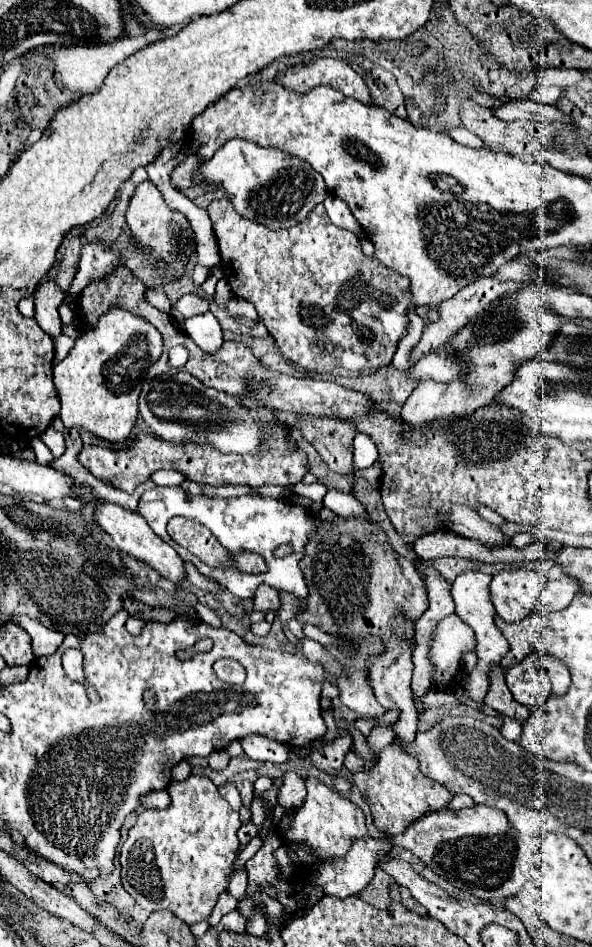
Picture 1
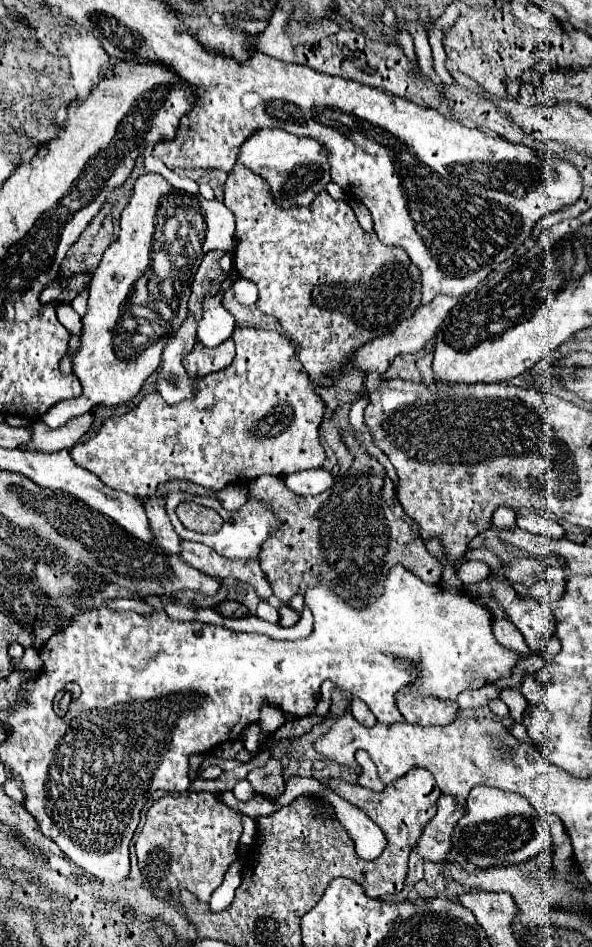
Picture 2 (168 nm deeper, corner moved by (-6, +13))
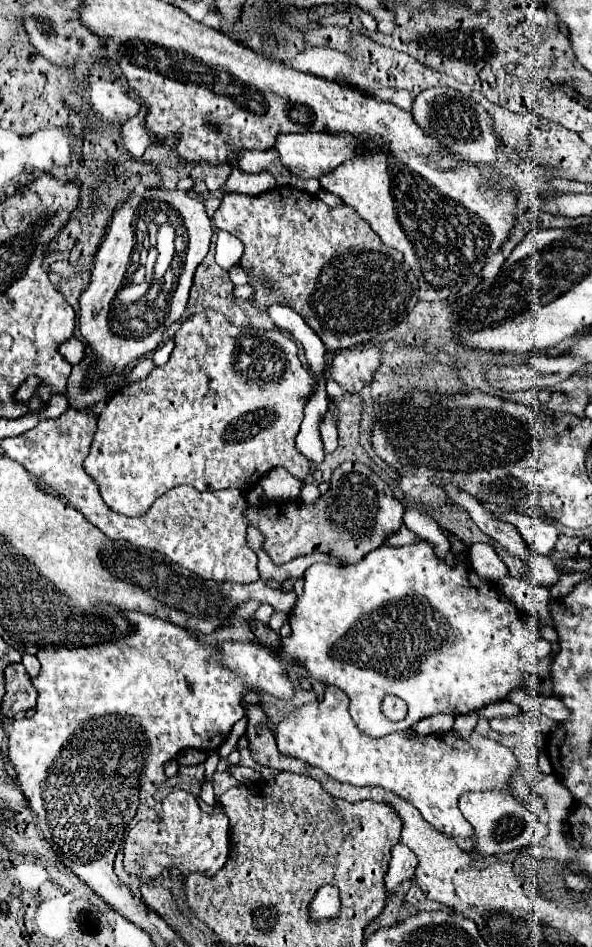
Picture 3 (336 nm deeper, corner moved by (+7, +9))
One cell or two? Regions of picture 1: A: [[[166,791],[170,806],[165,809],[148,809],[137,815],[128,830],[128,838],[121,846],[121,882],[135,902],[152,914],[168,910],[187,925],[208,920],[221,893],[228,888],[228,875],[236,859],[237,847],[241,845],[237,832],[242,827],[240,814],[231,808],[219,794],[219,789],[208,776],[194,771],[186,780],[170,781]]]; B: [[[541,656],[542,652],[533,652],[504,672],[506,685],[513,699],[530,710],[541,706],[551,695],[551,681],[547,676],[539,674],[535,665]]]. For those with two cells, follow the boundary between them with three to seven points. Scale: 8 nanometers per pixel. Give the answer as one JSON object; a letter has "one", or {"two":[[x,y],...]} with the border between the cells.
{"A":"one","B":"one"}

